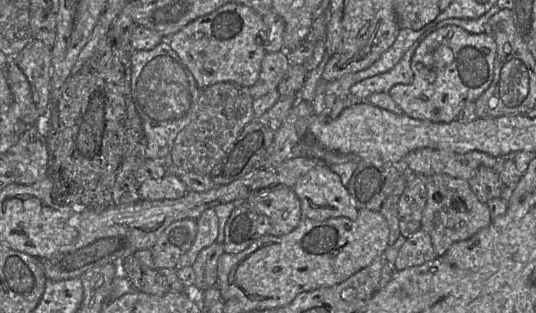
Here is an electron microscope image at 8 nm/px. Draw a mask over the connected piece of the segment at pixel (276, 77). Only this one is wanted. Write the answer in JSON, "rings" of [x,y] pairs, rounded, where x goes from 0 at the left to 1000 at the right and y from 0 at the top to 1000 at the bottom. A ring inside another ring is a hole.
{"rings":[[[532,160],[498,166],[487,201],[483,252],[466,278],[466,300],[479,316],[517,284],[541,211]]]}

